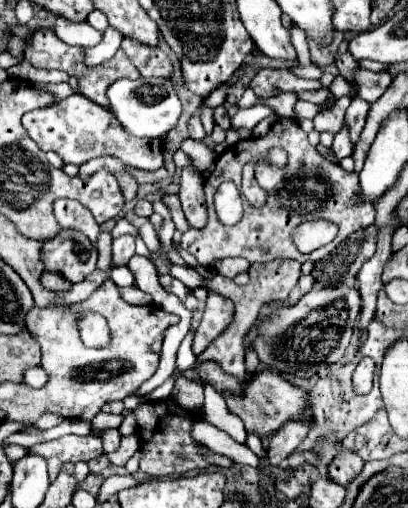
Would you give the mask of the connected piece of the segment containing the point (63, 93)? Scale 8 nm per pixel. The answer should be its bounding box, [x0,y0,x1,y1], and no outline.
[36,83,76,99]

